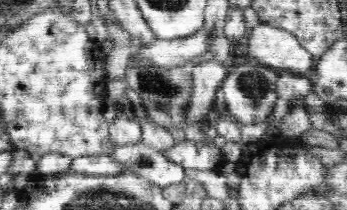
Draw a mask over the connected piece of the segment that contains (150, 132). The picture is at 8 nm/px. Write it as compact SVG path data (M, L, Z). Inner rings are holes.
M127 87L125 92L130 99L132 109L131 115L142 127L141 143L144 143L157 150L170 149L174 145L174 138L164 127L157 126L148 116L143 105L143 99L136 93L134 89ZM135 107L135 108L134 108Z

